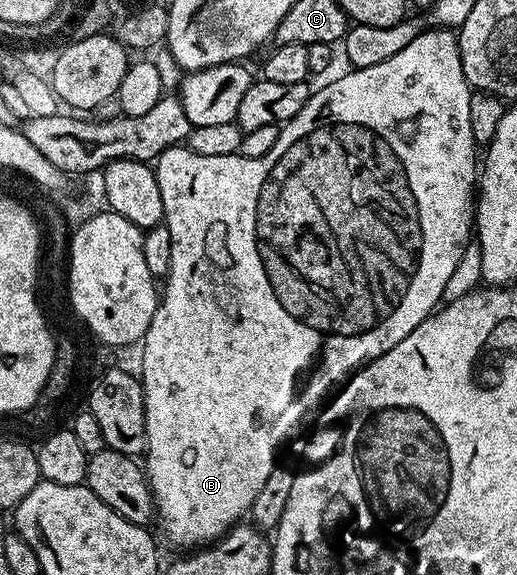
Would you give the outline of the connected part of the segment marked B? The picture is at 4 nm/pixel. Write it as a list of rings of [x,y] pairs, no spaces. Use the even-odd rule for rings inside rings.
[[[440,27],[426,28],[420,33],[399,55],[391,55],[391,59],[383,59],[383,63],[375,63],[375,67],[363,67],[348,71],[342,77],[334,79],[330,85],[325,85],[321,90],[310,92],[309,101],[295,115],[295,119],[285,122],[281,126],[279,139],[275,139],[275,147],[267,151],[262,157],[242,157],[240,152],[231,155],[199,155],[184,144],[172,145],[157,156],[155,172],[159,192],[163,199],[164,225],[171,231],[171,251],[173,252],[173,267],[169,270],[169,276],[163,281],[163,299],[158,300],[157,310],[151,319],[151,327],[143,338],[141,349],[141,373],[139,380],[143,399],[145,400],[145,451],[143,454],[143,468],[145,477],[153,492],[155,517],[161,520],[161,529],[169,541],[182,545],[182,550],[189,551],[198,543],[215,543],[223,533],[228,533],[230,528],[238,524],[239,519],[246,516],[252,507],[253,500],[259,493],[259,489],[266,482],[270,469],[279,464],[277,457],[277,445],[285,441],[309,417],[309,413],[316,414],[319,407],[326,404],[327,398],[348,378],[357,372],[358,368],[378,357],[382,351],[395,347],[397,341],[404,339],[405,334],[410,333],[414,325],[418,325],[422,317],[428,317],[430,312],[436,310],[439,305],[439,294],[445,286],[445,278],[451,275],[453,266],[461,258],[461,252],[471,241],[471,214],[475,209],[475,190],[479,185],[479,146],[477,140],[471,135],[471,92],[467,79],[463,75],[463,63],[461,52],[457,46],[457,33],[451,29]]]

